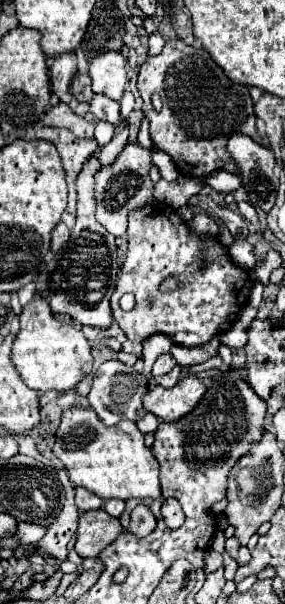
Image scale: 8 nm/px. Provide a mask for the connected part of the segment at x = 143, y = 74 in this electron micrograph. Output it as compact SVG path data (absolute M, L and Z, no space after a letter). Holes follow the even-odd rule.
M179 38L177 44L167 42L161 54L149 56L141 64L137 88L143 98L143 114L151 122L153 146L167 152L183 176L207 178L217 170L237 174L237 164L233 164L233 158L225 148L229 136L233 134L241 132L253 140L259 140L259 144L269 144L257 134L249 86L231 82L201 46L187 46ZM153 92L159 92L163 98L163 108L159 112L151 106Z

